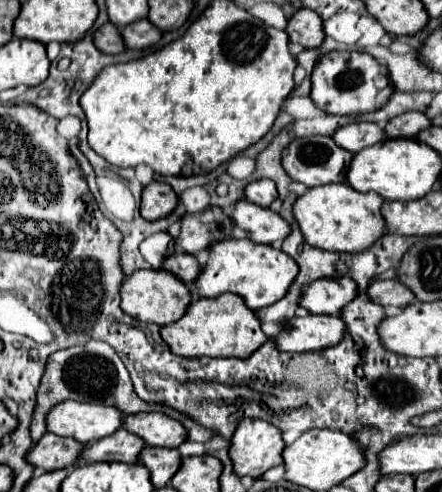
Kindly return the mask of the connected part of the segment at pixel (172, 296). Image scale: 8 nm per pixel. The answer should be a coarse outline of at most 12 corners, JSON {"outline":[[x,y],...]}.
{"outline":[[139,269],[121,309],[143,323],[179,321],[191,291],[169,271]]}

